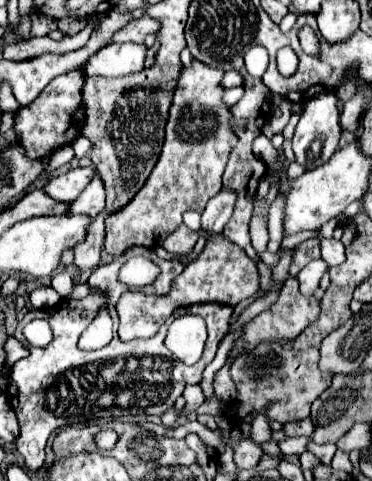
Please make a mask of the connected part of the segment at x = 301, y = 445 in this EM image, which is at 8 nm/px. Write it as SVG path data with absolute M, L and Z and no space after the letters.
M285 438L283 442L279 442L281 450L285 456L289 454L303 454L307 450L307 444L311 442L311 438Z

